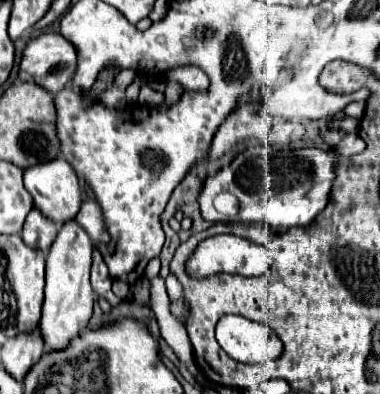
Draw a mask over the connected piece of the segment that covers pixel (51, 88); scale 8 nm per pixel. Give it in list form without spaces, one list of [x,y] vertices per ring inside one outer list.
[[[43,33],[27,43],[19,65],[19,79],[45,87],[51,95],[59,93],[75,75],[77,53],[61,33]]]

